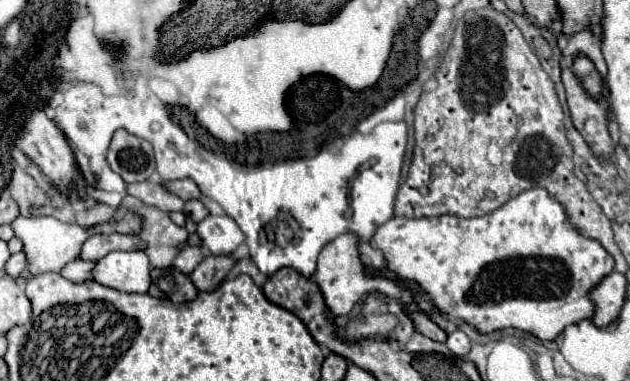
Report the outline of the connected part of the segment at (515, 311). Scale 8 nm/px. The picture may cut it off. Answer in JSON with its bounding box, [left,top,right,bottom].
[371,187,613,341]

